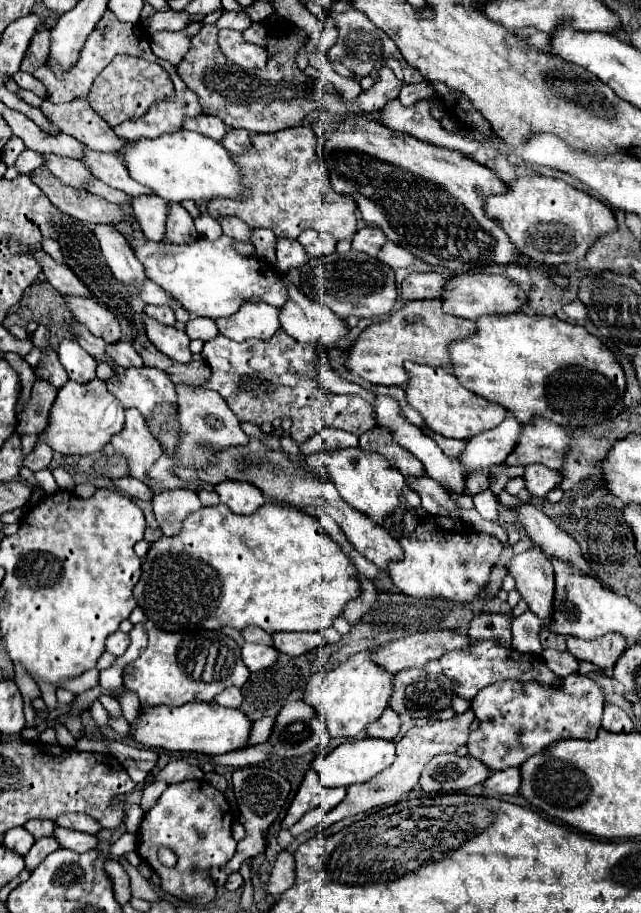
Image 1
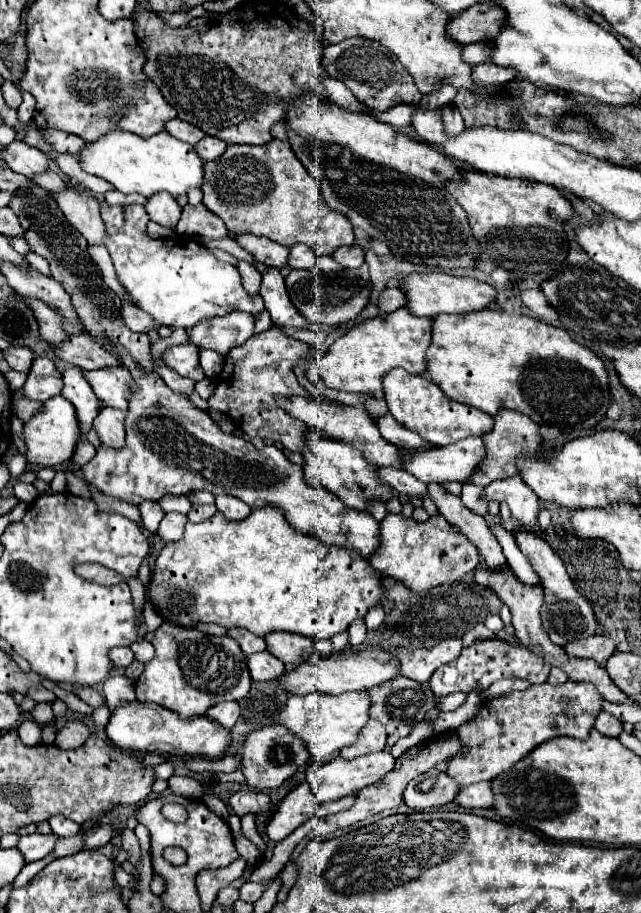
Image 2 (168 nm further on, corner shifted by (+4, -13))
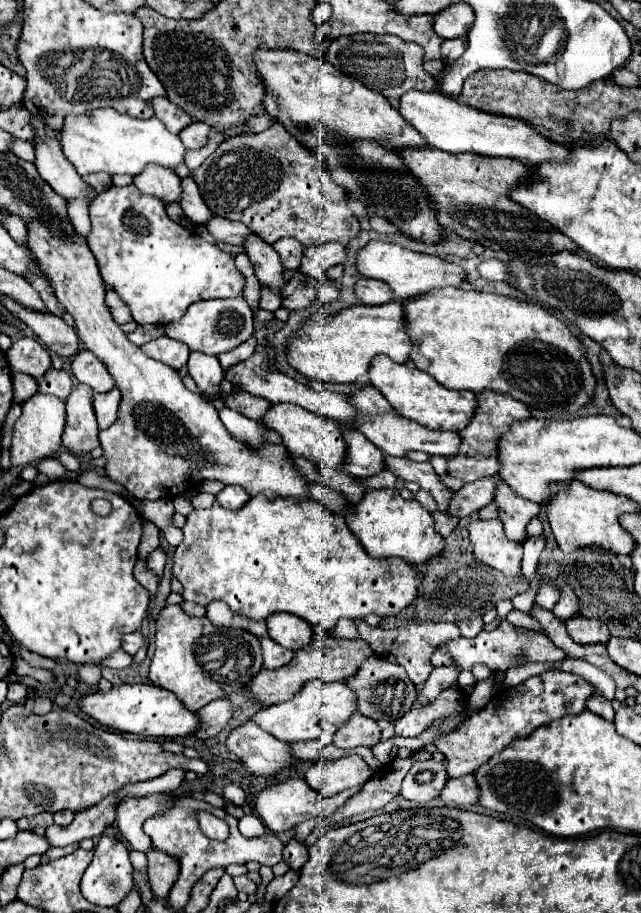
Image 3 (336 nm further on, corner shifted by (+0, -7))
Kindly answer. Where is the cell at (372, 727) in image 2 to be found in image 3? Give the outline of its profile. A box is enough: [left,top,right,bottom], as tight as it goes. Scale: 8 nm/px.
[334,712,380,750]

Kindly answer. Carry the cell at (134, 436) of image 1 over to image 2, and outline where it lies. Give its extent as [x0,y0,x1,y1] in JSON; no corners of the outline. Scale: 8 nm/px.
[94,408,126,450]

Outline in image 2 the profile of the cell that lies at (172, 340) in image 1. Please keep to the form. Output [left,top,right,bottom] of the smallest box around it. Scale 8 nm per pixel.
[162,344,204,382]

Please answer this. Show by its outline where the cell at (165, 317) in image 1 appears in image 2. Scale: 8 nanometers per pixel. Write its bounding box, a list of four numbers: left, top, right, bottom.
[122,302,158,334]

